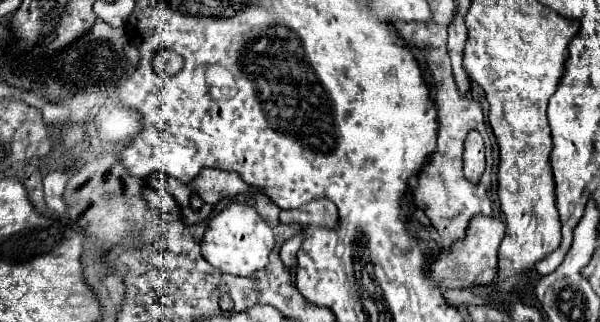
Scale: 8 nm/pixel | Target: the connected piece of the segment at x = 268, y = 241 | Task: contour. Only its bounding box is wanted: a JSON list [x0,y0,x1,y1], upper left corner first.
[201,202,275,277]

